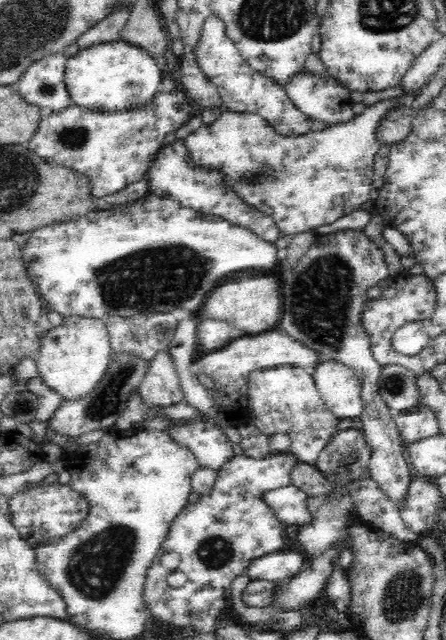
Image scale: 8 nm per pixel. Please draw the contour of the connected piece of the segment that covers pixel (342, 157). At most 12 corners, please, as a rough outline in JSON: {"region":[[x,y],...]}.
{"region":[[395,103],[282,134],[225,111],[187,165],[220,176],[286,235],[358,210]]}

